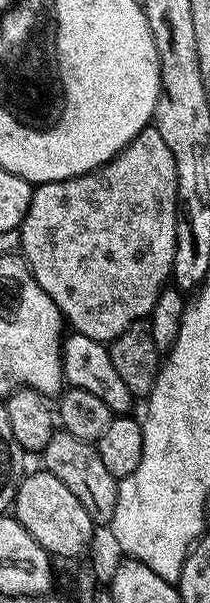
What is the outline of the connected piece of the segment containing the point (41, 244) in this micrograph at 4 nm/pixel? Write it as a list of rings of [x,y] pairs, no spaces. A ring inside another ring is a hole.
[[[155,127],[144,129],[135,140],[125,148],[122,153],[117,153],[105,165],[99,165],[89,173],[84,173],[71,179],[62,181],[46,181],[38,184],[33,190],[33,198],[27,207],[27,215],[19,226],[21,233],[21,249],[25,262],[33,272],[33,277],[51,295],[51,303],[59,307],[62,318],[69,320],[69,329],[75,333],[82,333],[91,339],[108,343],[115,340],[131,323],[143,321],[152,313],[155,303],[159,299],[162,289],[173,276],[173,260],[175,259],[175,243],[177,242],[177,168],[175,155],[171,155],[171,147],[163,143],[163,135]]]

